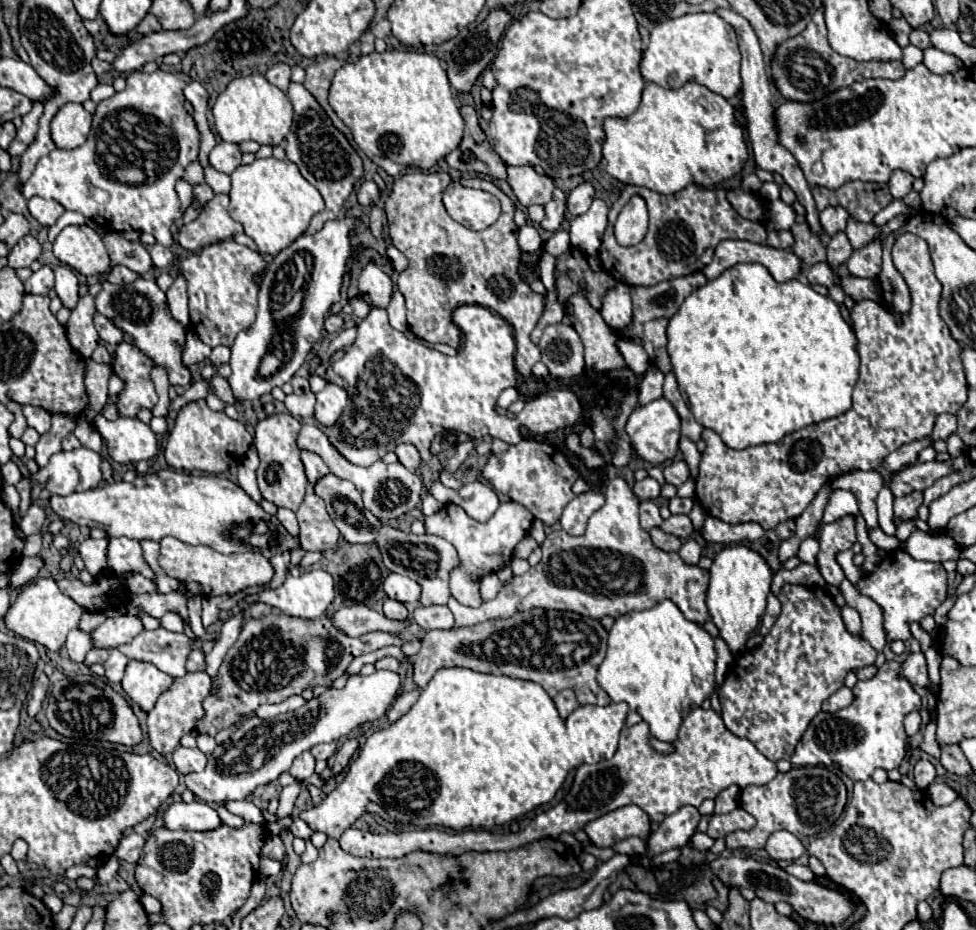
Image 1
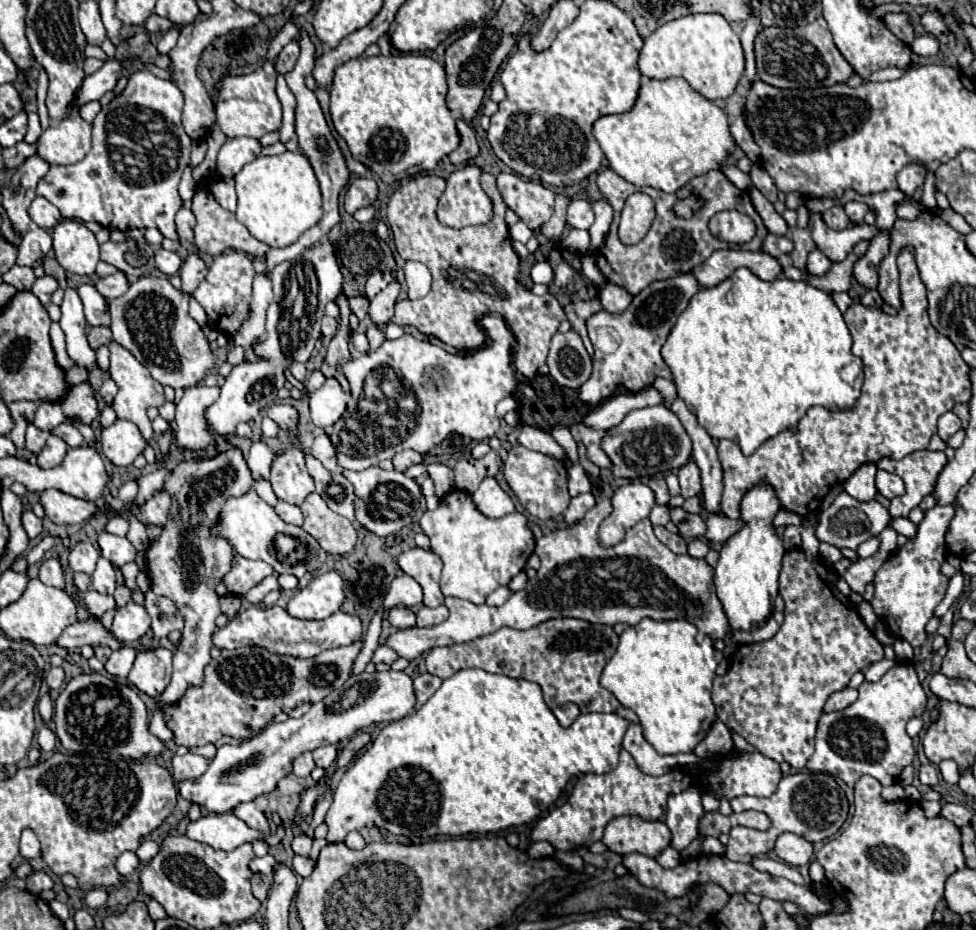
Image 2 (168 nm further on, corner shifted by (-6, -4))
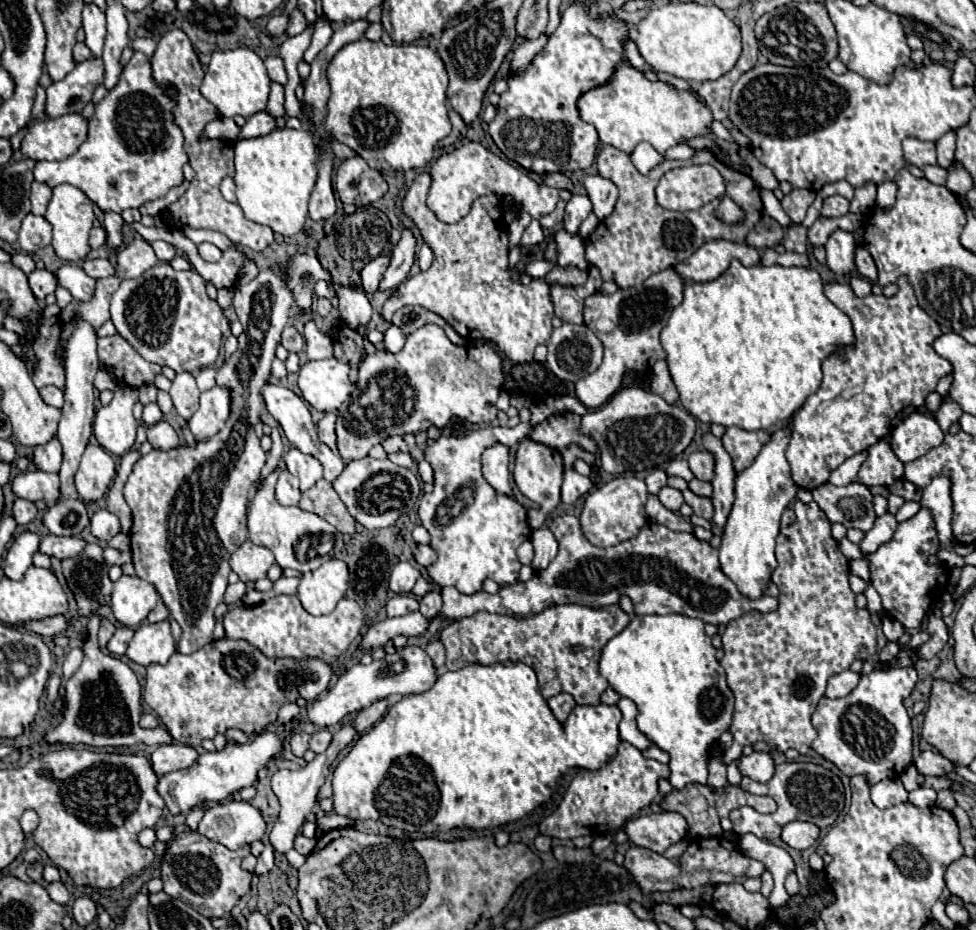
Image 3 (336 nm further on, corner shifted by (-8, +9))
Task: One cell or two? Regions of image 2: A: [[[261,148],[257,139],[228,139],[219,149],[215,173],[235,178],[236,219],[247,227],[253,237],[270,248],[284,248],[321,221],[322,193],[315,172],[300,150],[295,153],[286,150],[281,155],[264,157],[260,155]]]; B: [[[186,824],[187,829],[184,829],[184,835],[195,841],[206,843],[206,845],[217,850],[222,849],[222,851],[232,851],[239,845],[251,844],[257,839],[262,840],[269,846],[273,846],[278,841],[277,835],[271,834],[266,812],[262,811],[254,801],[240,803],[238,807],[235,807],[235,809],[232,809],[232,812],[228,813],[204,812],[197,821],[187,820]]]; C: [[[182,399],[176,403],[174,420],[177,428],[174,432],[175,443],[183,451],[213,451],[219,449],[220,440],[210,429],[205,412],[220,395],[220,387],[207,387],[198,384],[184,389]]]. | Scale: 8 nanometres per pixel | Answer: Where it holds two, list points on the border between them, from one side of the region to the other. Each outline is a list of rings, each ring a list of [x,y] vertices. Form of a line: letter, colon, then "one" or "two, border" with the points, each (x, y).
A: two, border (260, 156), (248, 162), (233, 177)
B: two, border (232, 811), (248, 826), (266, 835), (272, 835)
C: one

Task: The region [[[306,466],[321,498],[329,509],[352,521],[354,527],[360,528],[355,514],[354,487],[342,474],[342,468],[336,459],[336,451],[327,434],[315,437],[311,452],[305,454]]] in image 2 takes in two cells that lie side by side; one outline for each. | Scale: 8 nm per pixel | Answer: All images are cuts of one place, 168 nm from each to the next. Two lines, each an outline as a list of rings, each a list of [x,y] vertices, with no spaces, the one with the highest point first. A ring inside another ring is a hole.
[[[323,433],[323,435],[315,437],[310,454],[315,459],[318,459],[328,471],[342,471],[336,459],[336,451],[333,448],[333,444],[331,444],[330,438],[327,437],[327,434],[325,435],[325,433]]]
[[[305,454],[306,466],[321,498],[327,503],[329,509],[352,521],[354,527],[360,528],[355,514],[354,487],[342,474],[342,471],[328,471],[325,466],[311,454]]]

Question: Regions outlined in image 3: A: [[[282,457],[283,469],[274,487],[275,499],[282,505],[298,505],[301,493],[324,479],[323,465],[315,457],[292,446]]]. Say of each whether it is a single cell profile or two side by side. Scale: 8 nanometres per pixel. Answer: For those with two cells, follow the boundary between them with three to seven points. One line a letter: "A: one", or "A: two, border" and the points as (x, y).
A: two, border (283, 468), (297, 476), (299, 488), (302, 491)

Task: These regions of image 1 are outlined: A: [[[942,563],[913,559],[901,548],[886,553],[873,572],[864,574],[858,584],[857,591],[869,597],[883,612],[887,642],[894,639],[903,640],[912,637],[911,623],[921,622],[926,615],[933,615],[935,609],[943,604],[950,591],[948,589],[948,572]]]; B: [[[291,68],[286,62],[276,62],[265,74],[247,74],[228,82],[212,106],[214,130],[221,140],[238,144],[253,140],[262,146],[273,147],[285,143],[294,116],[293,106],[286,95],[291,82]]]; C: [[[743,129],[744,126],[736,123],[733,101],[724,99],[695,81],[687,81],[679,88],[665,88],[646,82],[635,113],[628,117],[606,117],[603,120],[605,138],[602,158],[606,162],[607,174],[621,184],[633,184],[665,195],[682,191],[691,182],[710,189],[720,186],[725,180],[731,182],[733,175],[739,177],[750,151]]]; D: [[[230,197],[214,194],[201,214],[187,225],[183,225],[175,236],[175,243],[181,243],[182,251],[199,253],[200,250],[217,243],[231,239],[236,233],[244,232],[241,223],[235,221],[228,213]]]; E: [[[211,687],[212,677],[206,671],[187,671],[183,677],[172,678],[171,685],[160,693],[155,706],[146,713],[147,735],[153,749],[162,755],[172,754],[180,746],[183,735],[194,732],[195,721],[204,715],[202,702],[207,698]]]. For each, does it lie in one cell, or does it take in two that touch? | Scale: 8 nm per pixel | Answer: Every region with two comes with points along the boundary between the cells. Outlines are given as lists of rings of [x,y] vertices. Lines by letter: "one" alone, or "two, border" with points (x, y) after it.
A: one
B: two, border (264, 74), (272, 84), (285, 92)
C: one
D: one
E: one

